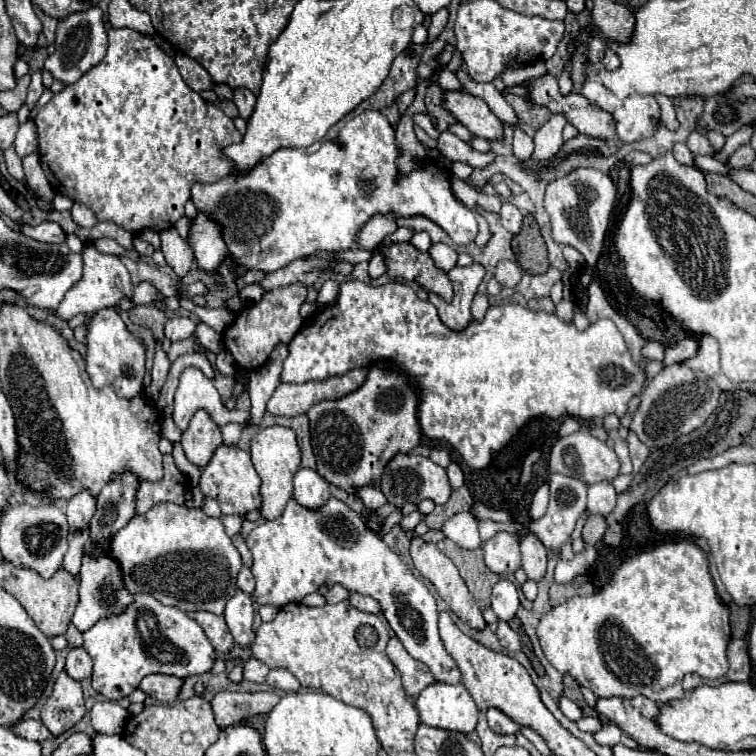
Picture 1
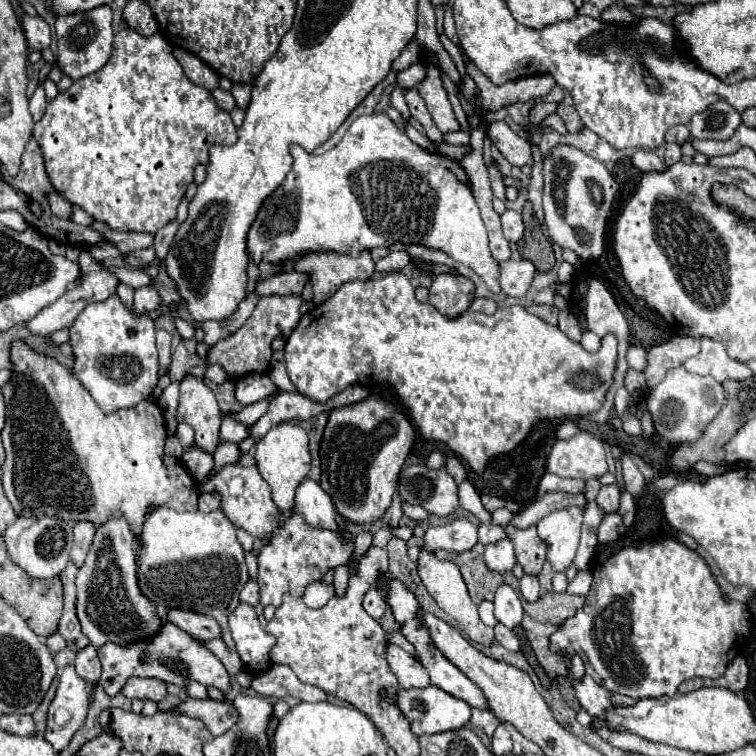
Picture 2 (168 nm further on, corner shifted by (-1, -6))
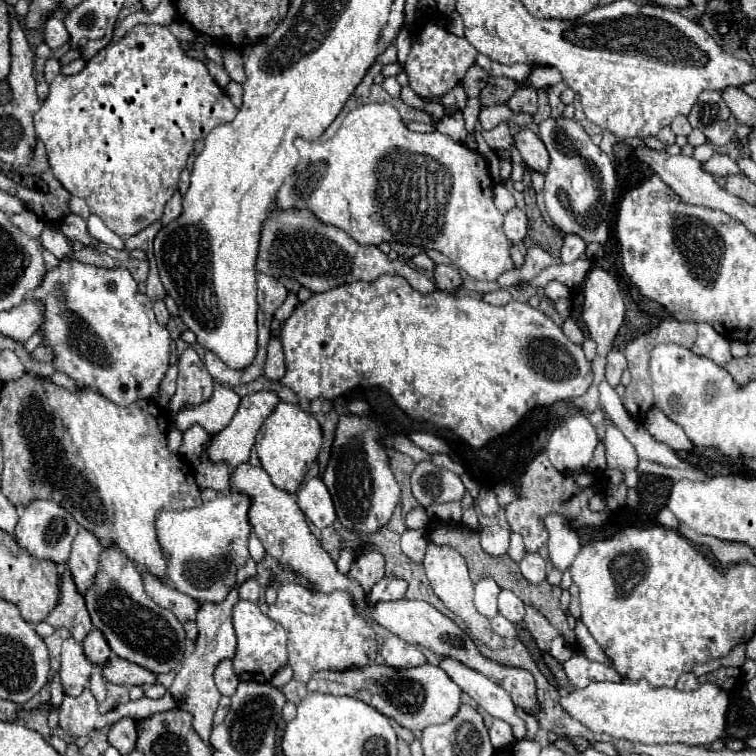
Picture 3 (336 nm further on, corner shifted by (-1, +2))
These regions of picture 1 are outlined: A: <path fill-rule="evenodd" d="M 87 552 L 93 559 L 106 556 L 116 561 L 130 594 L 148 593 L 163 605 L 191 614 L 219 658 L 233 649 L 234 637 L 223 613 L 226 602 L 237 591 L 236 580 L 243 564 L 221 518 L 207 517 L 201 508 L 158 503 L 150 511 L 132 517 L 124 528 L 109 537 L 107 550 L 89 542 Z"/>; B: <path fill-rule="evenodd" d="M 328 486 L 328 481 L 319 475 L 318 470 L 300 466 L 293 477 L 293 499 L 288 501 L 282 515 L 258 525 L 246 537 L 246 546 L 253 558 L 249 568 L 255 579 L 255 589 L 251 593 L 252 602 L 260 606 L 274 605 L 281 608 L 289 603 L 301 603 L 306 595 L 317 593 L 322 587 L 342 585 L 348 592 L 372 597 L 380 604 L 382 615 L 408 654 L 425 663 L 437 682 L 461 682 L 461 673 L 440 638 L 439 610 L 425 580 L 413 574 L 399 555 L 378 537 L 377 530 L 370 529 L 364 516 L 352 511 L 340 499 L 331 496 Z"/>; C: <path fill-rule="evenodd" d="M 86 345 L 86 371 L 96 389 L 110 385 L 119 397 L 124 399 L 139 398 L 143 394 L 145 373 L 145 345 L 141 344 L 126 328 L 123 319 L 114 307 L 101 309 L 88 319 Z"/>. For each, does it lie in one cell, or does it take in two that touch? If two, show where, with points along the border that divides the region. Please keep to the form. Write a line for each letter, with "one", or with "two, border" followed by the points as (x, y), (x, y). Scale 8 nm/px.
A: two, border (191, 614), (194, 611), (207, 610), (222, 616)
B: two, border (331, 496), (317, 508), (308, 508), (293, 499)
C: one

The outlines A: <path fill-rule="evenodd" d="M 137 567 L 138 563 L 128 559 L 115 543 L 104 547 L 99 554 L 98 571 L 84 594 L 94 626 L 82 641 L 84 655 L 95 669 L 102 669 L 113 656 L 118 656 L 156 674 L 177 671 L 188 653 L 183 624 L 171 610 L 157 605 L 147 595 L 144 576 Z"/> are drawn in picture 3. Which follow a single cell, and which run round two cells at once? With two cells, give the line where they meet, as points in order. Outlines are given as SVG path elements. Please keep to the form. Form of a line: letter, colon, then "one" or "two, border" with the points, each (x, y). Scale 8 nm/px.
A: two, border (94, 628), (96, 627), (102, 633), (114, 655)

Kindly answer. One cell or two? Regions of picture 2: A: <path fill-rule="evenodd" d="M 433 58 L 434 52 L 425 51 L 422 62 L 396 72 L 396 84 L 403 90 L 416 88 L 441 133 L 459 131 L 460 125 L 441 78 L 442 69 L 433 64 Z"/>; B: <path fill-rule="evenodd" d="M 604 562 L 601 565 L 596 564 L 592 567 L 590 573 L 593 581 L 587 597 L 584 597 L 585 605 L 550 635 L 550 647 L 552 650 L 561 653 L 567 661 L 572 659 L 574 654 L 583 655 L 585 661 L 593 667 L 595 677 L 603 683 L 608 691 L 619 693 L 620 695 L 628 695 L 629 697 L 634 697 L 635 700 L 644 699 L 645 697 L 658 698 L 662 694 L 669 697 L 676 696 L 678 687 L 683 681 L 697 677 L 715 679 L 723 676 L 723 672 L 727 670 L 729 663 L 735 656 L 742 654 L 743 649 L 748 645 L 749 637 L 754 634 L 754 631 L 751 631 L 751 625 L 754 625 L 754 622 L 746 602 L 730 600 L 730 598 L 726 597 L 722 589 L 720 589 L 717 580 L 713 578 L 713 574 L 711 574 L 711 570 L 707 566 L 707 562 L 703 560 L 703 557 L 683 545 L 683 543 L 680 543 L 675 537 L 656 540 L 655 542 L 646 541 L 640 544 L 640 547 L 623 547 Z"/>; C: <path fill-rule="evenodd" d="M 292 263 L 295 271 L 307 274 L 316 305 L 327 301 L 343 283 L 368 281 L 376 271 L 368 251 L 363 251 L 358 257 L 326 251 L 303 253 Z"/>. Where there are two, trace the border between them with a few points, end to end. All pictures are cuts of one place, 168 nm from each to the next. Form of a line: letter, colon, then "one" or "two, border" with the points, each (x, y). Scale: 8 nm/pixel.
A: two, border (423, 61), (425, 74), (416, 85), (416, 88)
B: one
C: one

